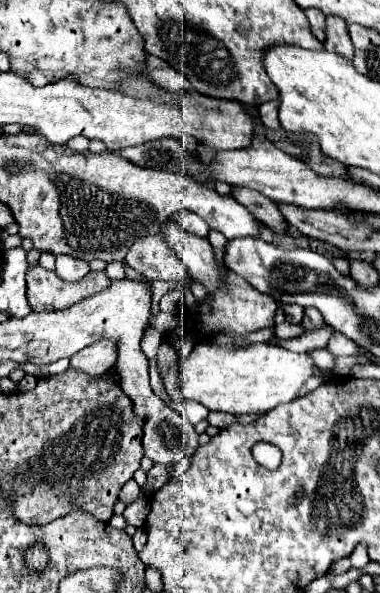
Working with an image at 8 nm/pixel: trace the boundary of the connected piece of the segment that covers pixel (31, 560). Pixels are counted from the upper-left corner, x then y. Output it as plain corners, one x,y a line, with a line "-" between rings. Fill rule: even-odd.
35,542
25,550
24,558
31,570
39,570
39,572
43,572
45,564
49,562
49,554
39,542

